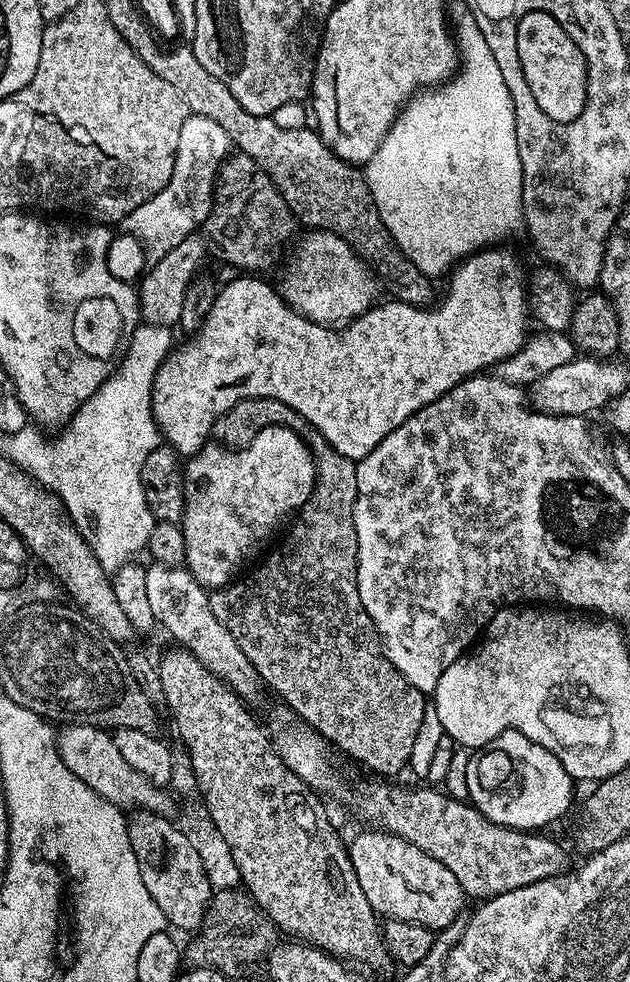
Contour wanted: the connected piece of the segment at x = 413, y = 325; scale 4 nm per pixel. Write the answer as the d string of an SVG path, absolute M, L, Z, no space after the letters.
M252 274L237 275L237 280L232 280L224 289L217 291L213 298L210 310L205 314L199 328L191 333L188 341L179 348L173 347L165 357L156 371L152 384L152 410L156 419L157 429L162 433L163 439L169 445L177 449L184 449L185 452L192 452L204 447L208 437L208 431L212 428L212 423L223 414L231 413L232 408L241 400L245 394L252 394L259 390L261 393L276 397L283 403L288 404L307 420L313 429L316 429L346 458L358 462L363 456L378 444L387 432L392 431L397 424L404 421L405 416L411 416L413 411L423 408L431 400L438 396L443 396L452 391L448 387L448 376L436 376L444 364L436 364L436 348L432 348L432 332L424 332L424 316L420 316L420 306L414 304L404 304L395 298L389 299L389 304L373 306L356 319L347 321L346 326L341 327L340 333L336 333L335 327L327 323L317 323L301 311L292 307L283 299L275 287L272 288L264 280Z

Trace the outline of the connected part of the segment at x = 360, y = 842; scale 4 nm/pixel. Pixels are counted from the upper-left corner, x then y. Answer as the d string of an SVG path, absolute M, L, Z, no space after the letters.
M363 830L347 845L348 857L352 859L354 874L358 874L358 882L370 902L373 912L381 917L392 917L396 920L411 920L412 923L425 929L439 930L456 924L456 915L464 908L464 888L455 871L412 845L410 842L390 836L379 830Z

